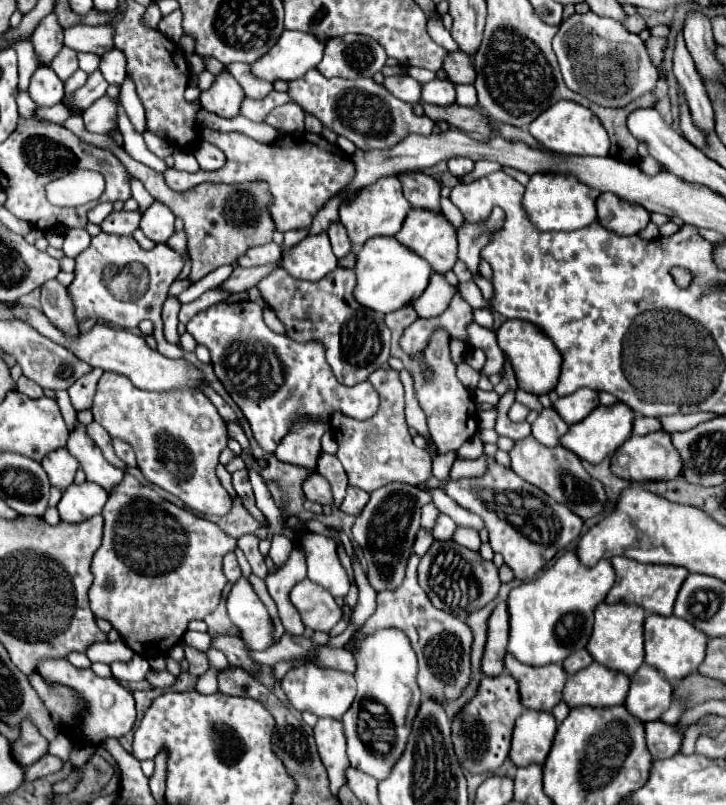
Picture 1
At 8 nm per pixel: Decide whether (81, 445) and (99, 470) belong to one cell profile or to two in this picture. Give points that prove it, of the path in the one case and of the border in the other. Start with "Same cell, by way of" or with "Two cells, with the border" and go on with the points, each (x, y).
Same cell, by way of (92, 458)

